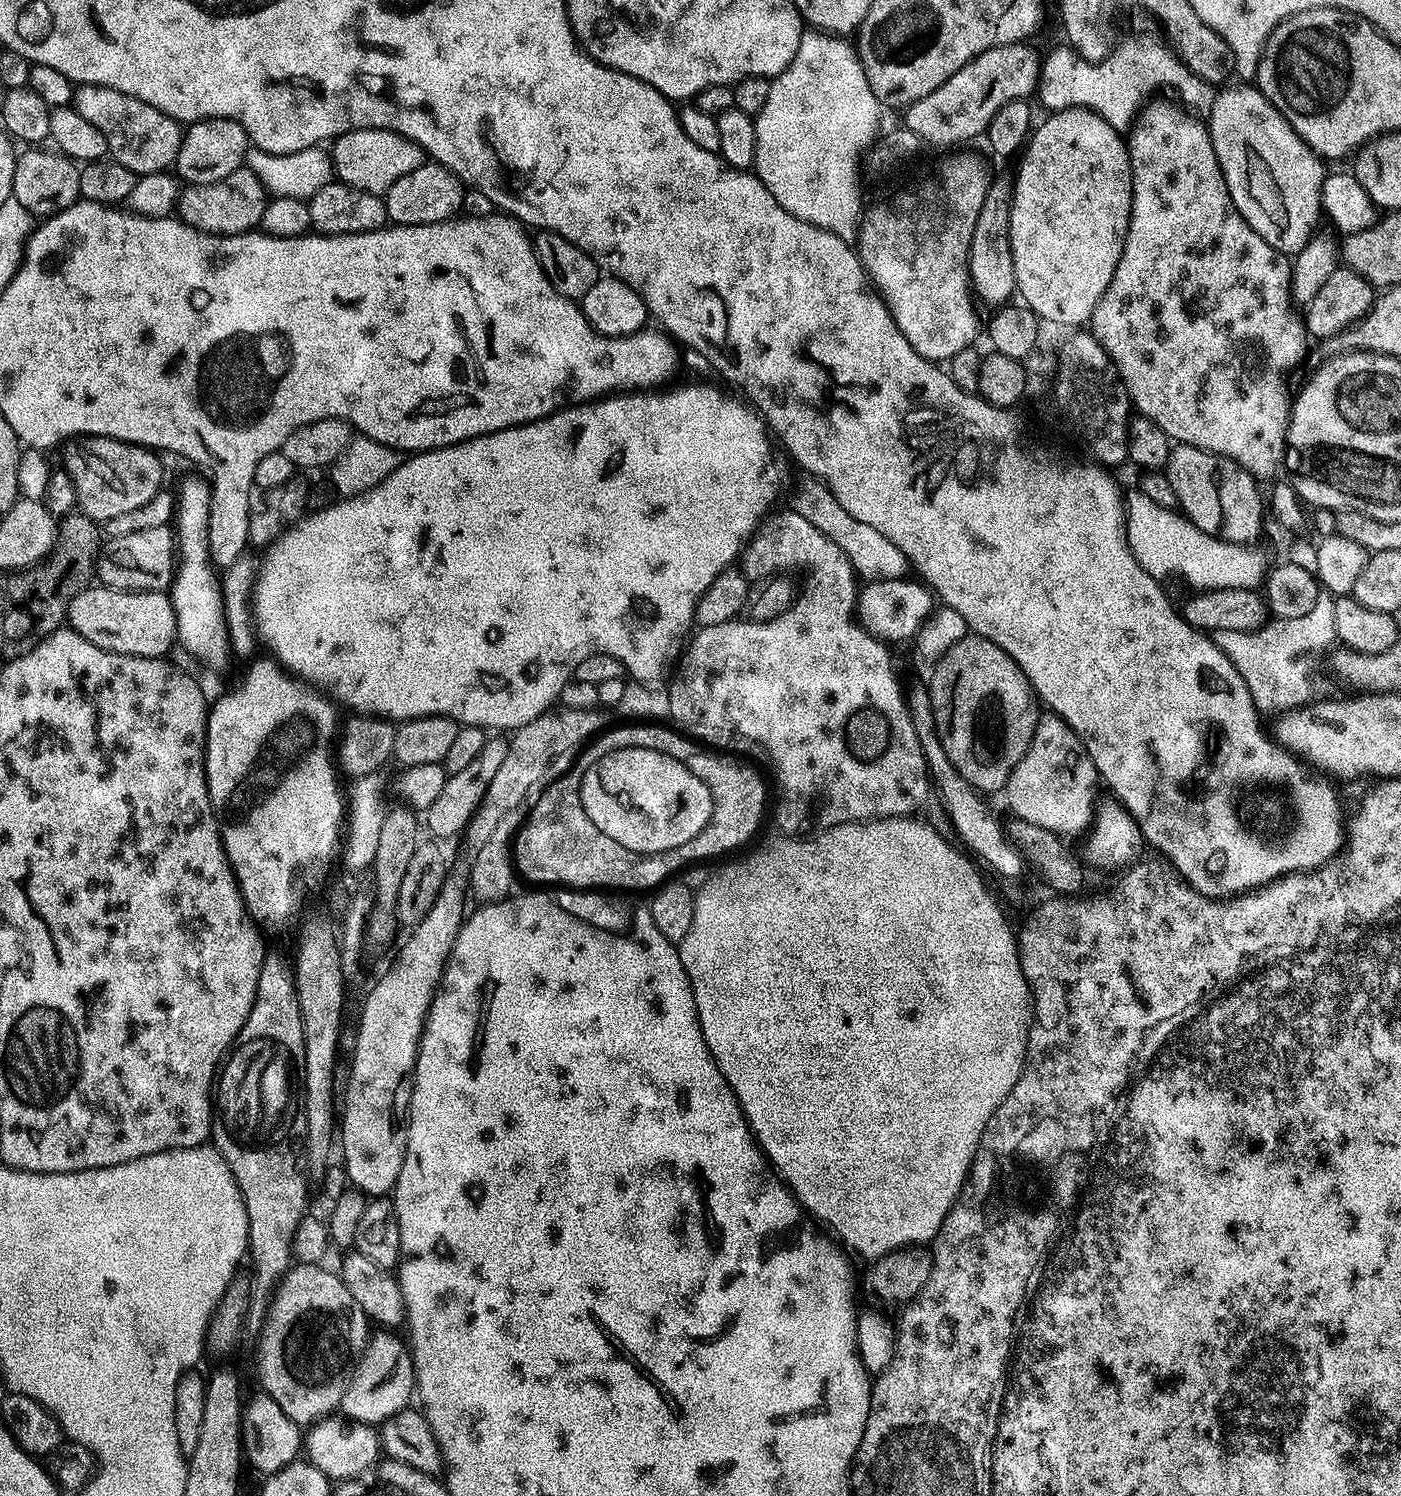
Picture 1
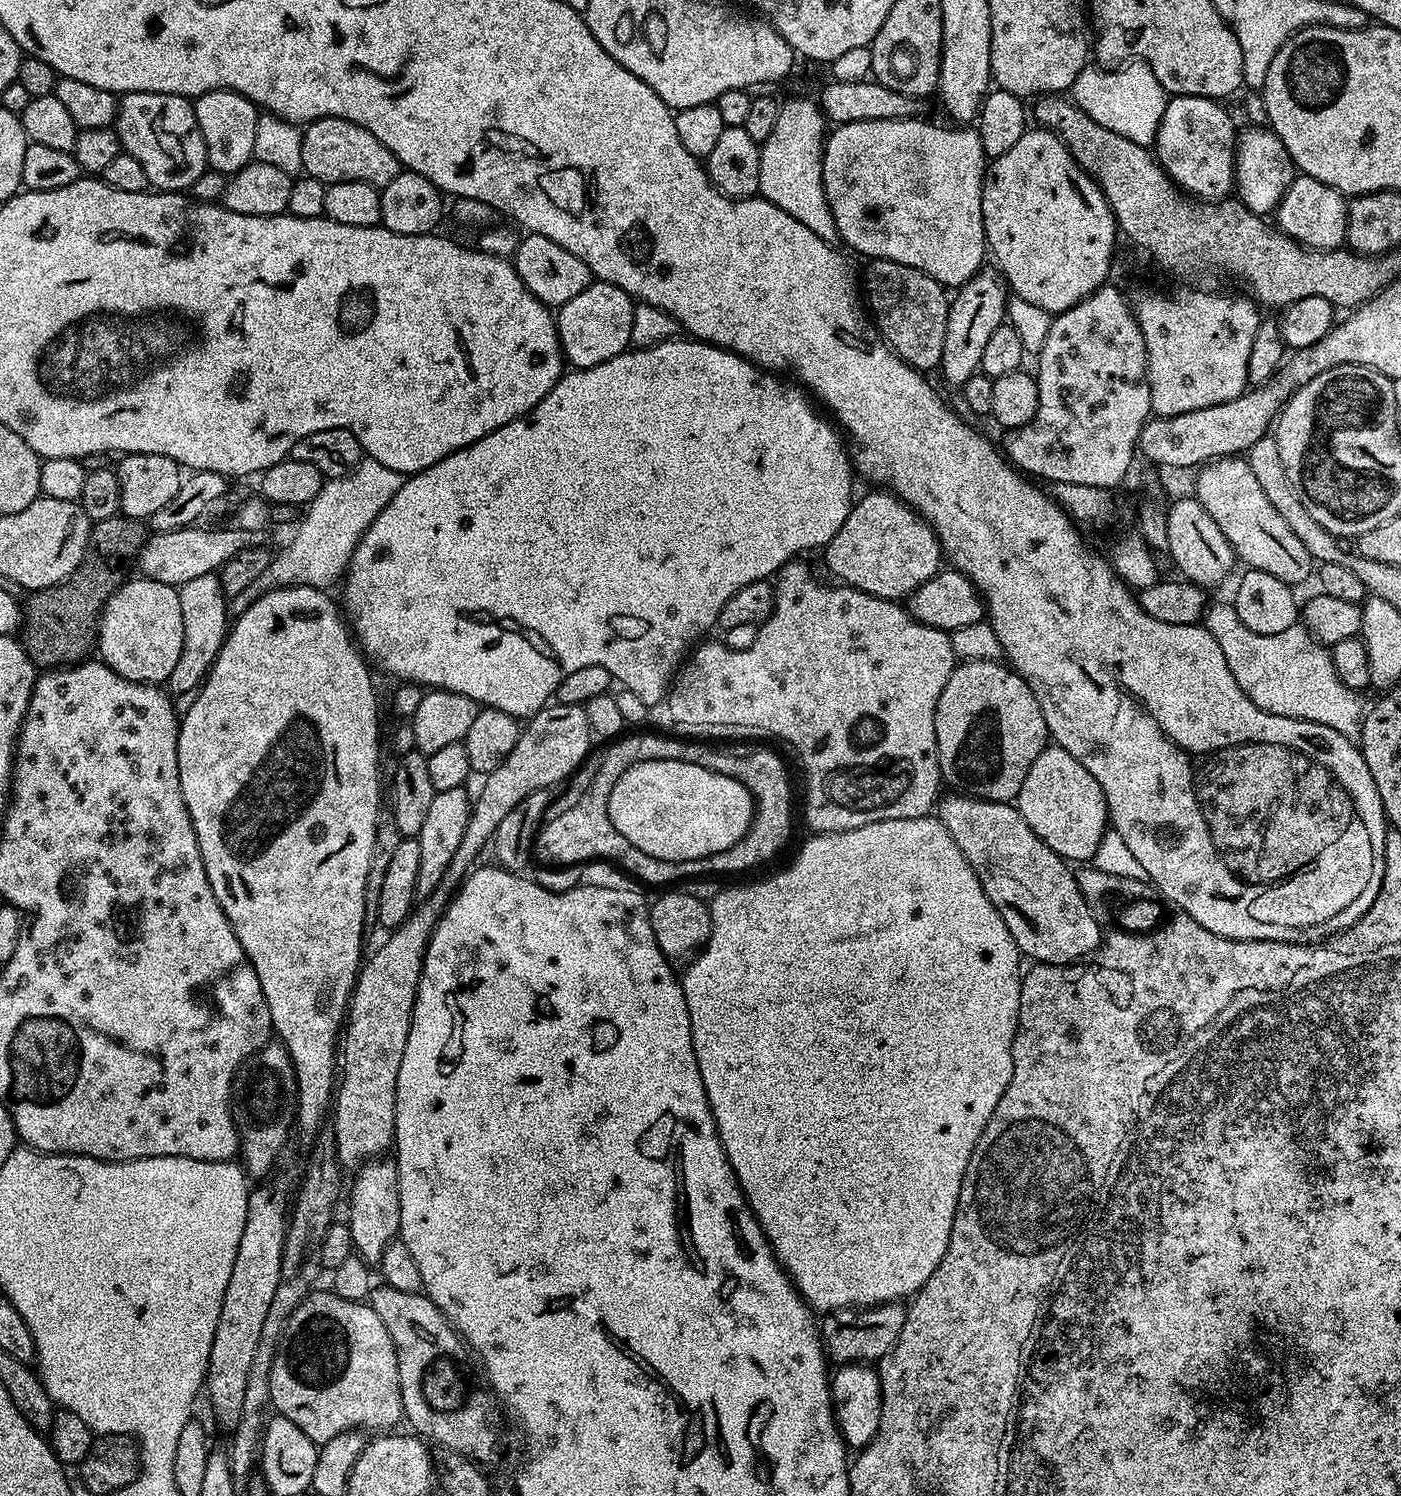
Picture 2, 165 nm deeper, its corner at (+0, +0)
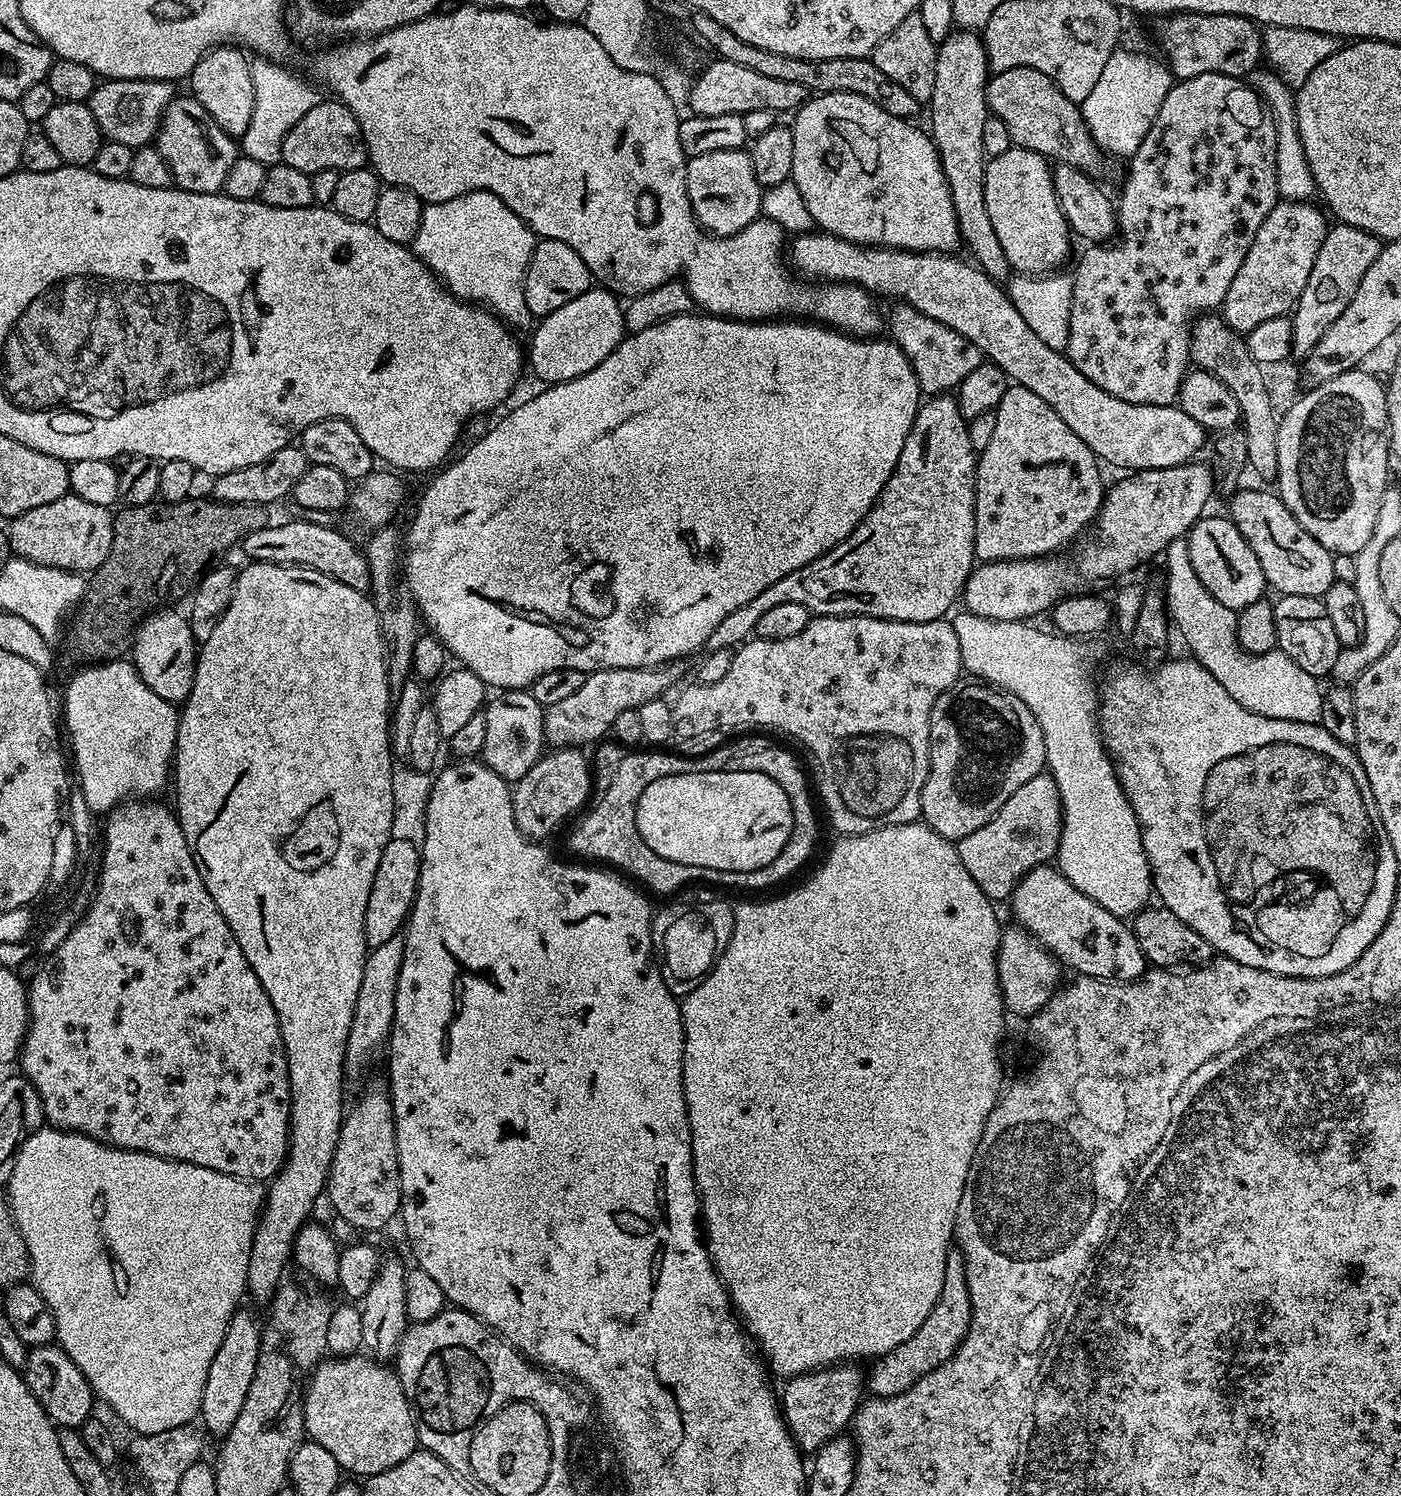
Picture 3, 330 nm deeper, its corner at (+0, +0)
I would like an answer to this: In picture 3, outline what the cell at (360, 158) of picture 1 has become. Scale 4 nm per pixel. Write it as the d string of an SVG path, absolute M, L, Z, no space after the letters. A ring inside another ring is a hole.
M325 98L321 104L316 104L306 114L302 114L298 126L286 134L282 142L282 163L309 174L331 168L341 173L365 167L368 164L368 151L358 126L358 118L354 118L352 111L339 100Z

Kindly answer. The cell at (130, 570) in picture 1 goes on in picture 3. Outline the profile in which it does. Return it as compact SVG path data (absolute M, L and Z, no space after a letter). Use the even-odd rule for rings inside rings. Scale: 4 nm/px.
M319 519L288 520L285 524L273 523L262 530L254 530L242 542L247 559L262 564L282 564L285 566L303 566L318 570L354 590L367 593L371 586L371 572L365 549L359 548L336 528L328 524L319 524Z

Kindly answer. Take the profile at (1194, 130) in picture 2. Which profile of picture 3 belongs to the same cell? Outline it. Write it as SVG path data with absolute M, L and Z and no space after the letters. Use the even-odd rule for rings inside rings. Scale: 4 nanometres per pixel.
M1198 74L1194 78L1176 80L1173 83L1170 94L1166 94L1166 102L1162 102L1162 110L1158 110L1158 118L1154 118L1154 126L1150 126L1146 138L1142 138L1142 146L1138 146L1138 150L1127 161L1128 177L1124 180L1124 193L1121 194L1120 200L1118 196L1116 204L1118 235L1111 242L1088 246L1076 264L1076 272L1071 273L1072 305L1066 355L1070 362L1074 362L1074 366L1078 366L1082 374L1086 374L1086 378L1090 378L1090 382L1094 382L1094 386L1102 386L1106 394L1114 394L1114 398L1122 398L1135 404L1166 406L1177 403L1180 384L1190 368L1188 347L1192 341L1192 312L1216 310L1223 305L1226 290L1230 290L1230 282L1234 282L1234 274L1238 274L1238 266L1242 266L1246 250L1250 250L1250 242L1254 242L1254 234L1258 234L1258 226L1262 226L1266 214L1270 214L1272 207L1278 203L1275 149L1274 122L1259 94L1248 87L1241 77Z

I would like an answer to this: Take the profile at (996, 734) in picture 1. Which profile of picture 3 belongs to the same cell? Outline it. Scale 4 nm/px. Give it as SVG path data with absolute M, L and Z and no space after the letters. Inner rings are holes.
M984 682L957 683L930 710L928 773L920 795L923 823L950 841L974 834L1030 778L1046 768L1046 742L1036 716L1014 694Z

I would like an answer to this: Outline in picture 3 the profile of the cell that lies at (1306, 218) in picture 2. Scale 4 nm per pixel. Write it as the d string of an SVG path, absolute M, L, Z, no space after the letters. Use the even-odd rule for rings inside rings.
M1281 199L1266 214L1262 226L1258 226L1258 234L1254 234L1254 242L1250 242L1250 250L1246 250L1246 258L1238 266L1238 274L1234 274L1222 305L1224 321L1232 331L1246 334L1254 326L1270 318L1288 316L1295 309L1330 227L1329 221L1324 221L1325 213L1320 213L1314 205L1303 200Z

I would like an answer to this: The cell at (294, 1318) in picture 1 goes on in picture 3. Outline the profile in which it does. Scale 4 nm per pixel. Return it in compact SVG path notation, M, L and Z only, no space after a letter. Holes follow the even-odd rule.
M367 1354L346 1355L339 1358L321 1359L307 1377L304 1397L304 1430L307 1439L318 1442L318 1446L334 1454L334 1462L340 1464L345 1473L367 1478L390 1470L417 1451L416 1416L400 1385L400 1377L387 1363Z

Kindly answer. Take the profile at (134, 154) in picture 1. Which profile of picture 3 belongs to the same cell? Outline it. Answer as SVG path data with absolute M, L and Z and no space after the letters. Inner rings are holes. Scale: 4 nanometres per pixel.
M188 94L177 95L170 101L156 131L154 146L166 160L166 166L170 166L173 185L198 194L220 192L238 155L237 141L228 136L222 126L206 114L203 106Z

